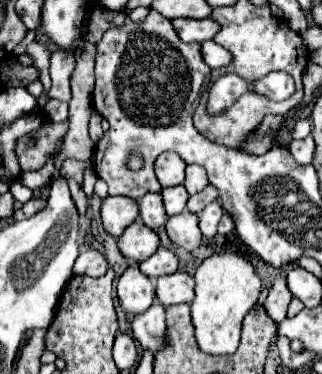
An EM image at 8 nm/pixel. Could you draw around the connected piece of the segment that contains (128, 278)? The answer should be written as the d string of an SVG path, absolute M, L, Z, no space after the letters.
M130 264L118 280L118 298L126 312L140 314L154 302L154 284L140 272L138 264Z

